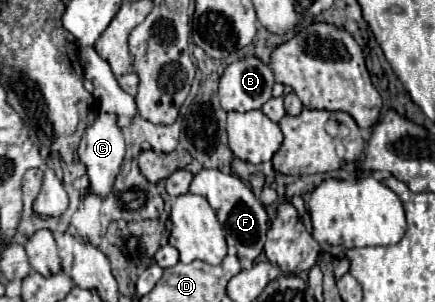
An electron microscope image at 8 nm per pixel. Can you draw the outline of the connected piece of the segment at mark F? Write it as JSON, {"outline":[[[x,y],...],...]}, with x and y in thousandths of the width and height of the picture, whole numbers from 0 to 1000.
{"outline":[[[464,560],[446,579],[446,599],[437,606],[437,639],[464,646],[483,672],[506,745],[515,752],[520,805],[543,825],[547,851],[584,864],[602,838],[616,765],[616,712],[607,679],[575,632],[575,619],[561,613],[543,579],[510,573],[501,560]]]}

